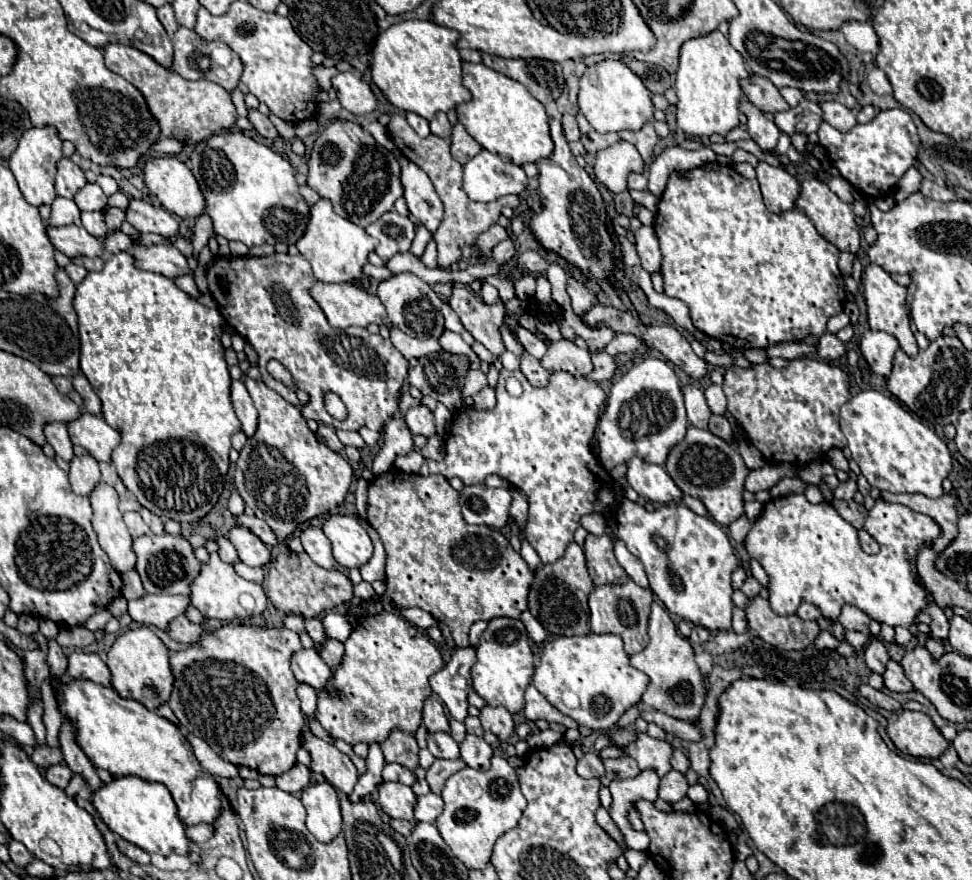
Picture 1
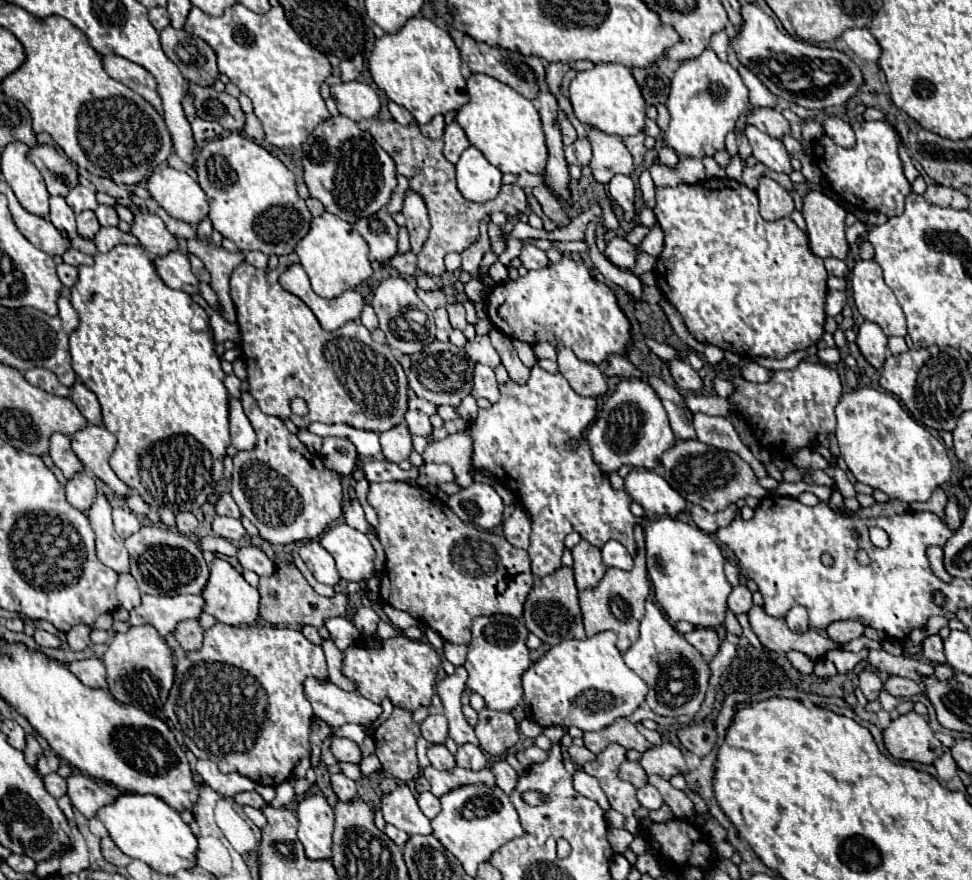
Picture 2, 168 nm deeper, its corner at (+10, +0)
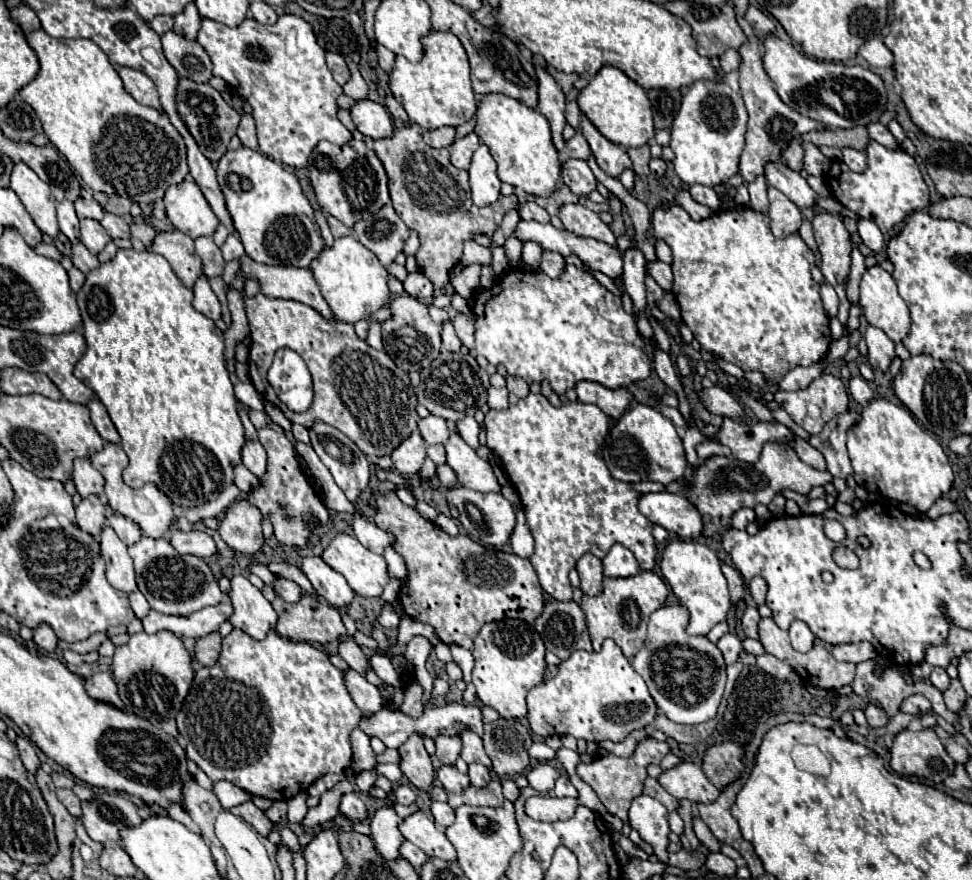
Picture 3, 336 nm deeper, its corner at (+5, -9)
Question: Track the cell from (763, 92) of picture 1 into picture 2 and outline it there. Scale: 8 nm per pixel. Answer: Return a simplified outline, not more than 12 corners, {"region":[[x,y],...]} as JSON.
{"region":[[753,111],[747,125],[755,125],[773,139],[789,133],[781,111]]}

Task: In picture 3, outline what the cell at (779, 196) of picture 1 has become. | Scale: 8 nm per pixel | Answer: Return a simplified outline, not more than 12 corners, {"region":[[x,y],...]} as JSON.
{"region":[[768,186],[768,218],[776,238],[796,234],[800,208]]}

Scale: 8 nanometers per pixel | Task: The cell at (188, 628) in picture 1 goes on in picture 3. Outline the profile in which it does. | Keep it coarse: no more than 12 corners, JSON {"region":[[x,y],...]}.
{"region":[[212,632],[196,640],[194,658],[212,666],[220,654],[220,634]]}

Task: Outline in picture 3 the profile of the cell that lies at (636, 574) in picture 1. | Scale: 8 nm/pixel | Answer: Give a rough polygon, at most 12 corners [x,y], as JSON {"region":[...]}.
{"region":[[614,544],[602,560],[604,576],[636,576],[634,554]]}

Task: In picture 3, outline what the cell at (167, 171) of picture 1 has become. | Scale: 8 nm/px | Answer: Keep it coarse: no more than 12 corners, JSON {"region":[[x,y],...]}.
{"region":[[192,180],[170,186],[164,206],[172,226],[190,238],[220,224]]}

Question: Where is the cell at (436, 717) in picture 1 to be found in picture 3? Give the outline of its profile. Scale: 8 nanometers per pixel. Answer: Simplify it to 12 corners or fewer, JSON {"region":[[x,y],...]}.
{"region":[[436,736],[436,758],[454,764],[462,750],[458,736]]}

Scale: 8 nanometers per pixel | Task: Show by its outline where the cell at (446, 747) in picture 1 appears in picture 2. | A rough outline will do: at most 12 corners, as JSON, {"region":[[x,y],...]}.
{"region":[[431,745],[427,757],[435,769],[451,771],[455,757],[445,745]]}

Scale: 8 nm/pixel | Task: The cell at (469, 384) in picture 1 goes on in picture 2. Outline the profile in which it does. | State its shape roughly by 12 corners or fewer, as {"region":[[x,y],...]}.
{"region":[[477,365],[473,397],[499,401],[497,379],[491,367]]}

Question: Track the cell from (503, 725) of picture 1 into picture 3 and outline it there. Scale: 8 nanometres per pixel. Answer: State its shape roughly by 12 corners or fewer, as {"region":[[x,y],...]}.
{"region":[[518,720],[484,724],[500,778],[526,772],[530,732]]}

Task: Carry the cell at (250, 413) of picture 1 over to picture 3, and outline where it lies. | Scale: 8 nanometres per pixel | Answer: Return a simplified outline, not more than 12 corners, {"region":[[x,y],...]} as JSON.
{"region":[[246,440],[242,462],[256,476],[266,472],[266,450]]}

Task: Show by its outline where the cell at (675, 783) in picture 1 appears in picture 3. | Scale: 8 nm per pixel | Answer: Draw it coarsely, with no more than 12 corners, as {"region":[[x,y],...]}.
{"region":[[652,796],[630,806],[636,828],[668,864],[668,810]]}

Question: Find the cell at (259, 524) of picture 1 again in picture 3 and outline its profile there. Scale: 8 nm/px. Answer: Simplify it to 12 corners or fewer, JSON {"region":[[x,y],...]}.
{"region":[[172,532],[182,554],[208,558],[218,552],[208,532]]}

